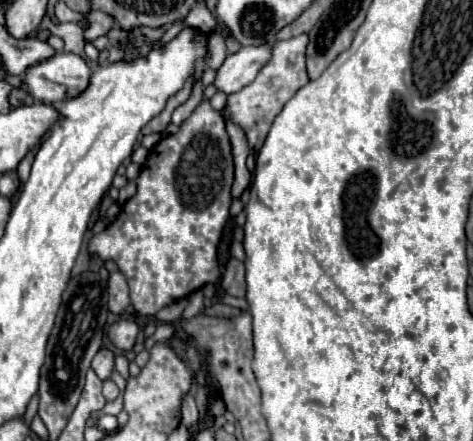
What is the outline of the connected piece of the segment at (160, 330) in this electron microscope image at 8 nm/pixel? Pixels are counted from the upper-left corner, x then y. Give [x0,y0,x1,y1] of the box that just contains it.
[145,323,174,350]

